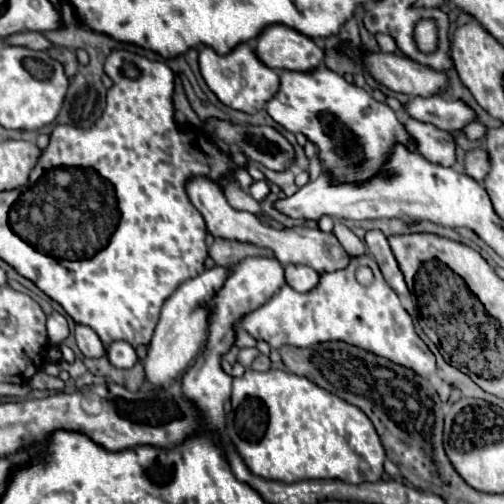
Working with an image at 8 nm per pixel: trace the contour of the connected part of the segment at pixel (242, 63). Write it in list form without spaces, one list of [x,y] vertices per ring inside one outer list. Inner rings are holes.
[[[253,41],[245,43],[247,47],[238,46],[227,55],[219,55],[215,49],[205,47],[199,53],[199,67],[205,83],[209,89],[219,97],[221,103],[225,103],[231,109],[243,111],[243,113],[257,113],[265,107],[265,103],[277,93],[279,89],[279,75],[267,67],[255,53],[255,47],[251,45]]]

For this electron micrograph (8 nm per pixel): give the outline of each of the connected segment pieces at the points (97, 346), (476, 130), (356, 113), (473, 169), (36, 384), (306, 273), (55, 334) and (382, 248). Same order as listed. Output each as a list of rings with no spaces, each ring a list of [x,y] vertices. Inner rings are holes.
[[[79,323],[75,325],[75,341],[85,357],[103,357],[105,355],[105,345],[97,337],[97,333],[87,325],[79,325]]]
[[[475,121],[466,126],[463,132],[470,140],[478,140],[486,137],[486,131],[486,127],[481,122]]]
[[[327,67],[309,73],[283,71],[281,89],[267,103],[267,113],[275,123],[291,133],[303,133],[317,147],[319,163],[333,185],[359,183],[375,177],[391,159],[395,145],[405,145],[411,153],[417,153],[417,141],[407,133],[393,109],[375,101],[365,89],[347,83]]]
[[[485,147],[471,149],[465,157],[465,173],[475,181],[483,181],[489,173],[489,153]]]
[[[37,371],[37,373],[31,377],[29,385],[31,385],[33,389],[55,389],[55,391],[61,391],[61,389],[63,389],[63,381],[61,381],[59,377],[51,377],[51,375],[43,373],[43,371]]]
[[[285,265],[285,279],[299,293],[307,293],[317,287],[319,273],[307,265]]]
[[[51,313],[47,317],[47,335],[51,345],[59,345],[61,341],[65,341],[65,337],[69,335],[69,325],[67,319],[59,313]]]
[[[367,231],[365,235],[365,245],[367,245],[367,253],[377,261],[385,281],[389,283],[389,287],[395,291],[395,293],[401,293],[401,295],[409,295],[409,289],[405,285],[405,279],[403,279],[403,273],[393,257],[393,251],[389,247],[389,241],[387,237],[381,233],[381,231]]]

